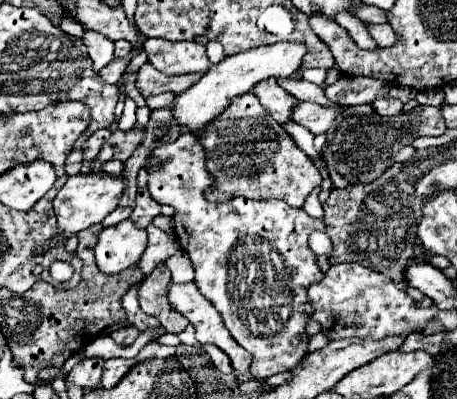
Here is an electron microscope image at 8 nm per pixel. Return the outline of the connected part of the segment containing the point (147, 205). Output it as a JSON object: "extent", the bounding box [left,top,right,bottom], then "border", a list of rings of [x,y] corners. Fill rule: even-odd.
{"extent":[131,169,161,229],"border":[[[141,169],[141,171],[139,171],[139,177],[137,177],[137,181],[139,181],[139,189],[137,189],[137,203],[135,203],[133,211],[131,211],[131,221],[133,221],[137,227],[141,227],[141,229],[145,229],[145,227],[151,223],[151,219],[153,219],[155,215],[159,215],[159,213],[161,213],[159,203],[149,195],[147,179],[149,179],[147,171],[143,171],[143,169]]]}

